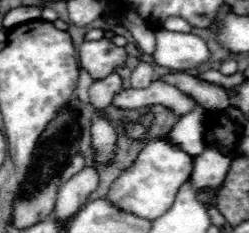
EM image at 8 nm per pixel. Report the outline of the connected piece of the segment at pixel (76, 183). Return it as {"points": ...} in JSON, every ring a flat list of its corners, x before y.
{"points":[[87,166,65,184,61,184,55,204,55,214,77,214,77,210,87,202,99,184,99,174,95,166]]}

